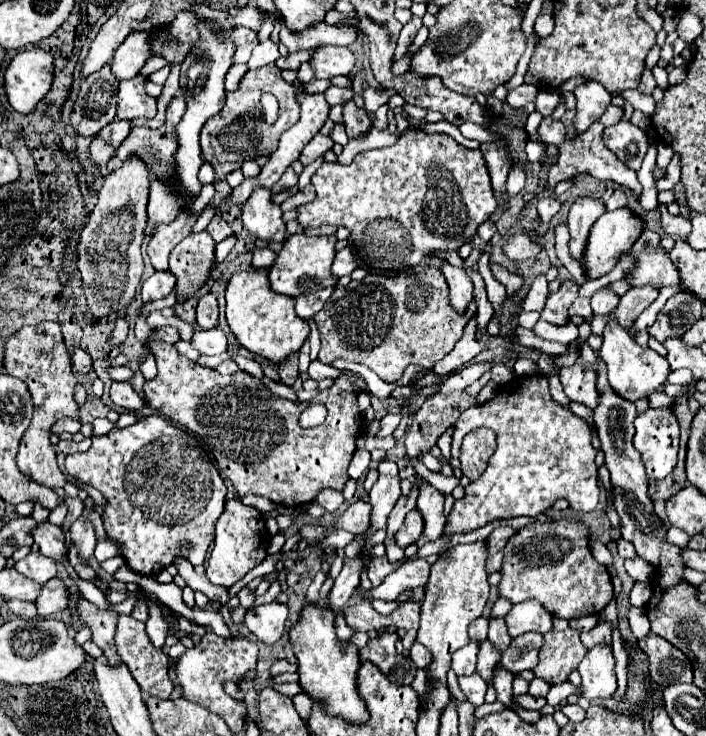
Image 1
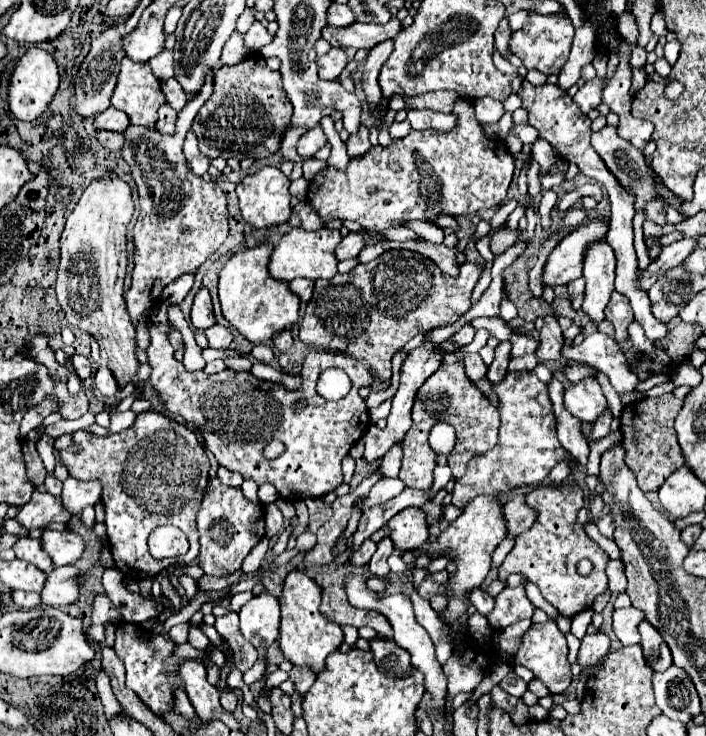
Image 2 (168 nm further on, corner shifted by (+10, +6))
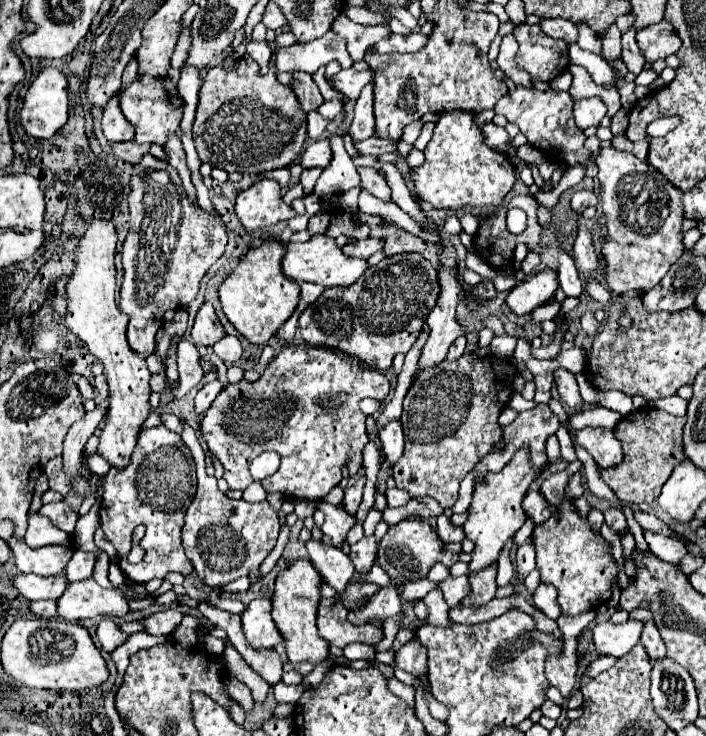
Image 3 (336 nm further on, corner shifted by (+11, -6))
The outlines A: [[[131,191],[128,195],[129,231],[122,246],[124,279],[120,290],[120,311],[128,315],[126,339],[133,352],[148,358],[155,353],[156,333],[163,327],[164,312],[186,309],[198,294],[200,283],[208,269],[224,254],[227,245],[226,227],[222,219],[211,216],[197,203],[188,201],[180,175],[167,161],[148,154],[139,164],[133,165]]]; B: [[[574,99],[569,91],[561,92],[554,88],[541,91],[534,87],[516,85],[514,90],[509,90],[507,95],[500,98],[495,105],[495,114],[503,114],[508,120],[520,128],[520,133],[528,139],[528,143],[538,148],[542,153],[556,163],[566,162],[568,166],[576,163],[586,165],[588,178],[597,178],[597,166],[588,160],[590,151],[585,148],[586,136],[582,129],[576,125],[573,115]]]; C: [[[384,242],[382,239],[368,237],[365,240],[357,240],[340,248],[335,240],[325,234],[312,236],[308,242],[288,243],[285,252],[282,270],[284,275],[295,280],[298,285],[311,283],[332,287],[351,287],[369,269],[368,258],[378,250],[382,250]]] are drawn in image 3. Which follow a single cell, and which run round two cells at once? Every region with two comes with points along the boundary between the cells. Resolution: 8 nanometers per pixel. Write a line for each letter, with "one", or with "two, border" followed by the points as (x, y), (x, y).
A: one
B: one
C: two, border (341, 249), (348, 255), (364, 257), (366, 259)

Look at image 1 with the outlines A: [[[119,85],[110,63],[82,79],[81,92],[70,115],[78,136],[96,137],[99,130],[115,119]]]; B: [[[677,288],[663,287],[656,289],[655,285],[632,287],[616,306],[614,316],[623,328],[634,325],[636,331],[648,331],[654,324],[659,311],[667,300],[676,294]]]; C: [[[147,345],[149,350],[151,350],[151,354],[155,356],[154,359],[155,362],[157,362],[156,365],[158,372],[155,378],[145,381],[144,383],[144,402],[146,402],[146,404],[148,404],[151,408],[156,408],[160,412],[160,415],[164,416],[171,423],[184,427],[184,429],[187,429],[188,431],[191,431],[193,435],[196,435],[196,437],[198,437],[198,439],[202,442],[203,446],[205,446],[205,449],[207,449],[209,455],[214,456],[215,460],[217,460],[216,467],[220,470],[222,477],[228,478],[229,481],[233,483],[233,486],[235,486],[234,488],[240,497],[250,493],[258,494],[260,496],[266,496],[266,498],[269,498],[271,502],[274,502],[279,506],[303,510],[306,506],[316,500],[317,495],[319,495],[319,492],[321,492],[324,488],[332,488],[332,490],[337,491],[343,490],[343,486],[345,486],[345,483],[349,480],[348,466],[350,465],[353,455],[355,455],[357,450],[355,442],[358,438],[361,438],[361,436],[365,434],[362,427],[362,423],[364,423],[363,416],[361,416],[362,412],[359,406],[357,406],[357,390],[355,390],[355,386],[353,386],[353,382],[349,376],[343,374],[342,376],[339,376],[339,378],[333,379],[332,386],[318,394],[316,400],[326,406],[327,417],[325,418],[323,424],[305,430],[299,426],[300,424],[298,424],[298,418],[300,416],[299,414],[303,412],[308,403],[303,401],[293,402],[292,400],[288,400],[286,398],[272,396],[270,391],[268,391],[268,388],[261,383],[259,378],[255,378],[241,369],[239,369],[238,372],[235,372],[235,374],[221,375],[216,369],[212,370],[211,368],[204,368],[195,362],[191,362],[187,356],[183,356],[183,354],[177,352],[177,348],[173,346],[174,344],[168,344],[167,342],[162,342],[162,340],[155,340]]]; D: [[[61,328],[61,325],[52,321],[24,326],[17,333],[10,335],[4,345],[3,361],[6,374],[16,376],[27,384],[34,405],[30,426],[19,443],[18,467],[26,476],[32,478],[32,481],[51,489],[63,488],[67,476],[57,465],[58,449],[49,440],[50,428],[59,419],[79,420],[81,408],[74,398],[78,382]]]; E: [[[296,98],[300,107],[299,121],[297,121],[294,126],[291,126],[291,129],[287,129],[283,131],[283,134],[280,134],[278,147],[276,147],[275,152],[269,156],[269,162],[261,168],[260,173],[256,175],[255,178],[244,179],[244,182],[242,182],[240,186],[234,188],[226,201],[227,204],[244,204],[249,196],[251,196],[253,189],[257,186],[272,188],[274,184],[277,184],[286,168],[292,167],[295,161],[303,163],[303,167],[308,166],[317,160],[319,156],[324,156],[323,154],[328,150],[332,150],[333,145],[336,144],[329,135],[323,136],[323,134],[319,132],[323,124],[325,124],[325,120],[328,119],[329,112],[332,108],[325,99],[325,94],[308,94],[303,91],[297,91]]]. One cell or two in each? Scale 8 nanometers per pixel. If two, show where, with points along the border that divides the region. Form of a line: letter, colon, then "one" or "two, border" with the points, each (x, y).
A: one
B: two, border (660, 289), (654, 300), (634, 320), (634, 324)
C: one
D: one
E: two, border (319, 133), (302, 148), (298, 160)

